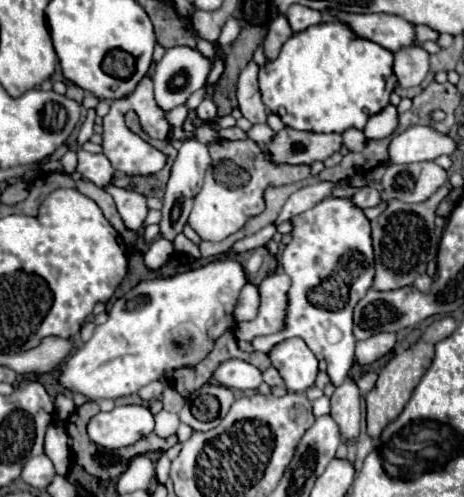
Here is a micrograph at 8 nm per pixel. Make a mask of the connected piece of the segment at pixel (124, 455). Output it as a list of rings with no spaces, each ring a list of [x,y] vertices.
[[[87,402],[87,404],[79,406],[79,408],[69,416],[69,420],[67,420],[67,434],[69,434],[71,440],[73,440],[73,444],[71,444],[71,458],[73,458],[75,464],[83,466],[91,476],[97,476],[99,480],[117,478],[117,476],[121,476],[121,474],[127,470],[131,458],[135,458],[135,456],[139,456],[139,454],[145,454],[145,452],[151,452],[151,450],[159,450],[159,448],[157,448],[159,438],[155,438],[155,436],[147,436],[147,438],[143,438],[143,440],[131,444],[129,448],[119,448],[119,450],[105,450],[105,448],[95,446],[95,444],[89,440],[85,426],[87,426],[87,422],[91,420],[91,416],[95,416],[97,412],[99,412],[99,404],[97,404],[97,402]]]

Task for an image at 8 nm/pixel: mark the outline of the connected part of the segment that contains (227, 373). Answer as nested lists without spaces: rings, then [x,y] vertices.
[[[227,360],[223,362],[215,376],[213,376],[215,382],[227,386],[227,388],[233,388],[233,390],[257,390],[257,386],[263,382],[261,380],[261,372],[259,368],[243,362],[243,360]]]

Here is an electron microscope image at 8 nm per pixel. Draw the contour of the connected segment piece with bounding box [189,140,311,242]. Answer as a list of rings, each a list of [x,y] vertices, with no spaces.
[[[215,140],[209,144],[211,166],[205,174],[205,184],[195,196],[195,204],[189,216],[189,226],[201,236],[201,240],[225,240],[235,234],[249,218],[263,212],[263,190],[271,184],[291,184],[311,174],[307,164],[269,164],[265,150],[253,140]]]

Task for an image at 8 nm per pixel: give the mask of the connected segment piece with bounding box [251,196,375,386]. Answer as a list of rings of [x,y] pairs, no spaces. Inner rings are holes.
[[[329,196],[315,208],[293,218],[293,240],[281,254],[281,266],[291,278],[289,308],[285,330],[271,336],[257,336],[253,348],[269,352],[277,342],[299,336],[317,360],[327,362],[327,374],[333,386],[341,386],[353,366],[353,308],[369,290],[375,264],[371,248],[371,226],[363,210],[347,198]]]

